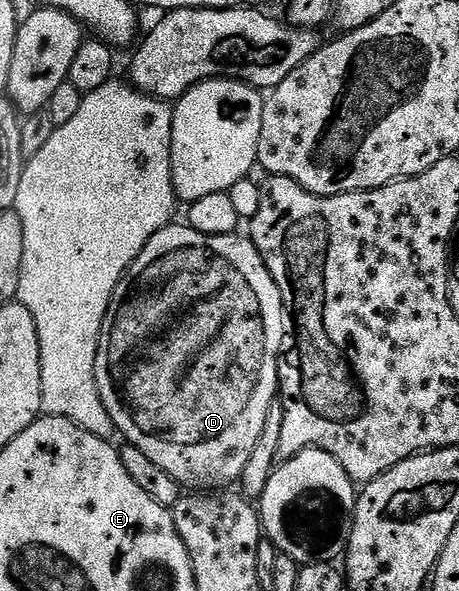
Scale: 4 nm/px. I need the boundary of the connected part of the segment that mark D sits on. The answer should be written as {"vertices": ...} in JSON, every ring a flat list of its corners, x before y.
{"vertices":[[187,223,176,224,168,224,150,238,138,259,134,259,134,263,124,272,124,277,114,291,100,332,100,346,96,356,96,386,102,395,106,411,110,411,110,419,114,419,117,434,121,438,125,437,123,440,127,444,138,447,138,451,158,463,158,467,162,467,162,471,166,471,166,475,170,475,185,490,224,491,239,482,246,462,254,452,254,443,258,443,258,435,262,435,262,427,266,427,270,403,277,400,282,372,280,344,284,341,286,306,278,291,278,283,274,283,256,244,247,236,211,237,194,231]]}

